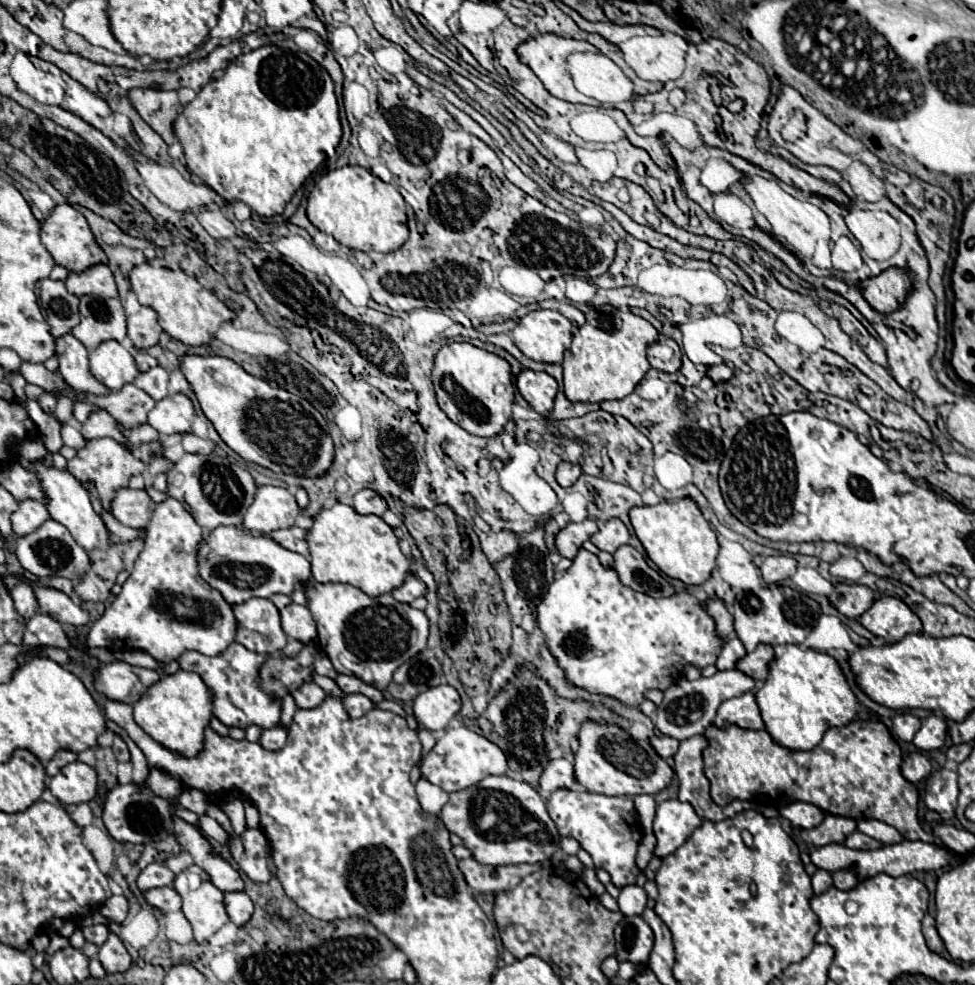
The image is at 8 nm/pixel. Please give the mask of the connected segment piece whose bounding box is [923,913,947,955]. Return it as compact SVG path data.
M929 913L923 919L923 935L925 935L925 941L927 941L927 945L929 945L931 951L935 951L939 955L947 955L947 951L943 947L943 941L941 941L937 929L935 929L935 917L929 915Z

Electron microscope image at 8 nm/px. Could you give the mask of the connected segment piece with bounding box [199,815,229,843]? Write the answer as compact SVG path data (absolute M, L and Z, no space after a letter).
M201 815L199 817L199 829L209 837L209 839L215 839L215 841L219 841L219 843L227 843L229 841L229 835L221 829L221 825L215 821L215 819L211 819L209 815Z

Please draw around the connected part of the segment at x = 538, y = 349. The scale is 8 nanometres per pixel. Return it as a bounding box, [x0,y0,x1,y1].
[511,309,571,363]

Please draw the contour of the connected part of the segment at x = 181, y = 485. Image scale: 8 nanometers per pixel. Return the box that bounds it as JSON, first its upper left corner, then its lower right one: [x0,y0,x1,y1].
[167,455,255,529]

